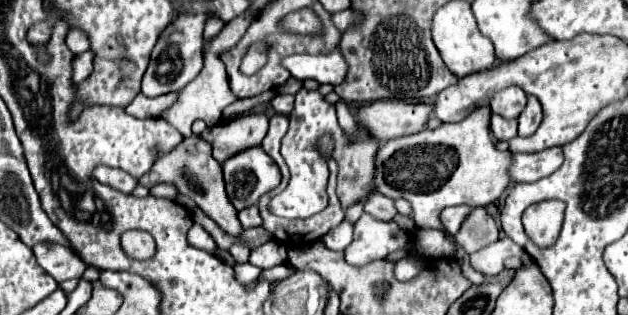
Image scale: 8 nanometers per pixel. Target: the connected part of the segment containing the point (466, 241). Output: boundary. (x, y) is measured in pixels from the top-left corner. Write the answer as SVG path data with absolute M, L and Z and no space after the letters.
M475 208L469 214L469 220L461 226L461 230L455 234L455 240L461 244L461 248L471 254L477 252L489 244L493 244L499 238L499 230L495 220L485 212L485 208Z

